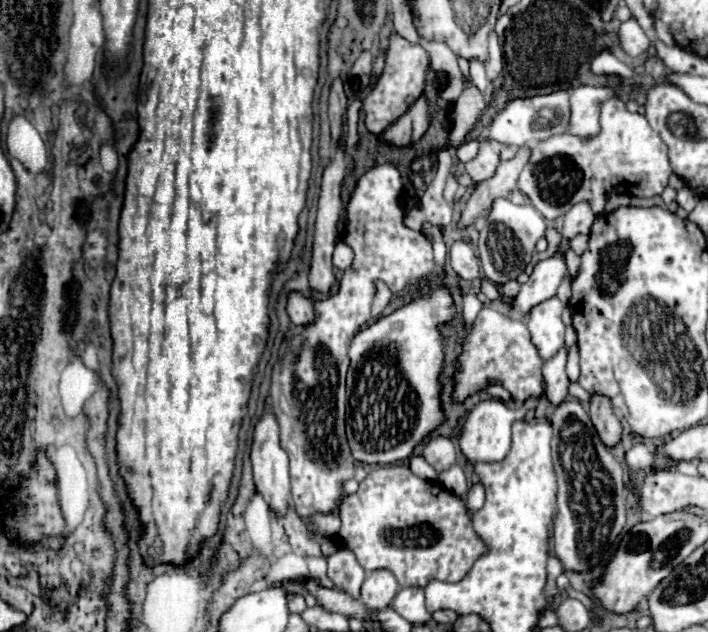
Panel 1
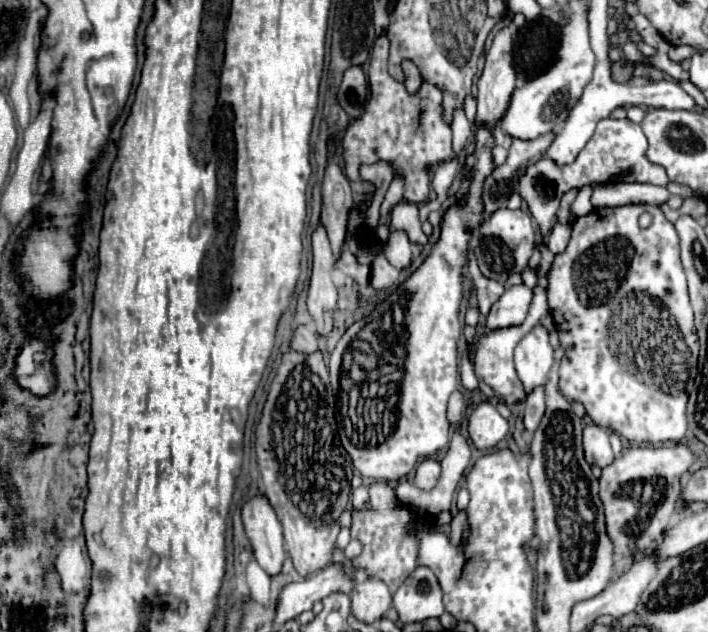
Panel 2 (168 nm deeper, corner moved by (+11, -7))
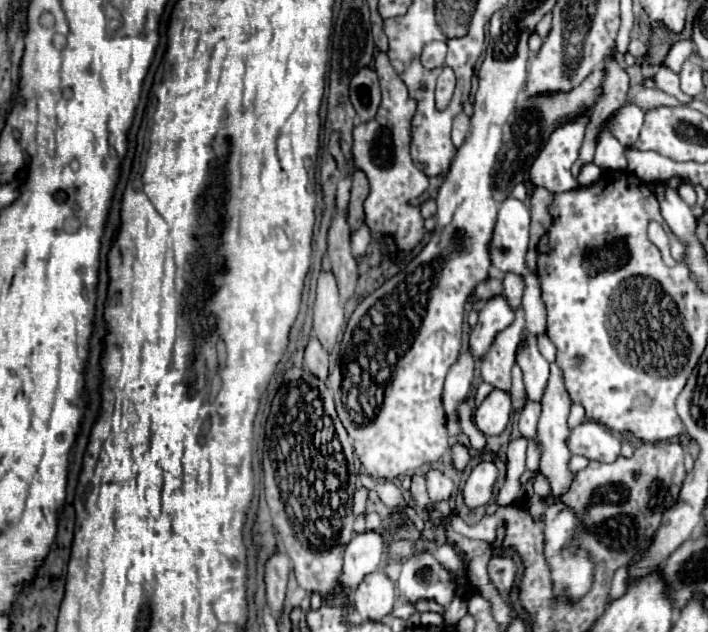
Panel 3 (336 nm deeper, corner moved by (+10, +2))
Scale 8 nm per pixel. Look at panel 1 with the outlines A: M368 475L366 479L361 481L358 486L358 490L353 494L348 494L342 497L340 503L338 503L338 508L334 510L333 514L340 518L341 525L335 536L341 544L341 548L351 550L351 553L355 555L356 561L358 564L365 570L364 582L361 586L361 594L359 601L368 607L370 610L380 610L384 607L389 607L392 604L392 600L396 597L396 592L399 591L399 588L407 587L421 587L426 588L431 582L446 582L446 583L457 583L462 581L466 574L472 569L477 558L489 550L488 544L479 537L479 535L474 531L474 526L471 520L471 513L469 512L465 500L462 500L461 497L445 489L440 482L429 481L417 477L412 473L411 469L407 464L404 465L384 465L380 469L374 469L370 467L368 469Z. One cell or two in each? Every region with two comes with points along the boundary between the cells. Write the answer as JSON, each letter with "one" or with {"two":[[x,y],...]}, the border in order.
{"A":{"two":[[366,573],[376,568],[386,568],[393,574],[399,587]]}}

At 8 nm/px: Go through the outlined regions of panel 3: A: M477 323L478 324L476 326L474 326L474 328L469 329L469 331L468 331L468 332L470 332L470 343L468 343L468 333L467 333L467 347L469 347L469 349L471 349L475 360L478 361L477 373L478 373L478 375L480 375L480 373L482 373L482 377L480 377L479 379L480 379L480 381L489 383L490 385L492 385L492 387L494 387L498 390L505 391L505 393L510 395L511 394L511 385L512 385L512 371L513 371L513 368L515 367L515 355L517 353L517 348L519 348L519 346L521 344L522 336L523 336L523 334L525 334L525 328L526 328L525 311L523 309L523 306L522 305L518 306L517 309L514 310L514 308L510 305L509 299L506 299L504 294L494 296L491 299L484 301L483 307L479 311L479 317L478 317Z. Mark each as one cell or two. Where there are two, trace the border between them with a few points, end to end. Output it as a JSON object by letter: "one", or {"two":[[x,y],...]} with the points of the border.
{"A":{"two":[[515,310],[513,321],[494,336],[479,361]]}}

